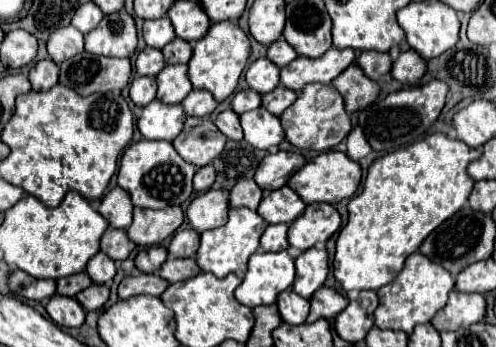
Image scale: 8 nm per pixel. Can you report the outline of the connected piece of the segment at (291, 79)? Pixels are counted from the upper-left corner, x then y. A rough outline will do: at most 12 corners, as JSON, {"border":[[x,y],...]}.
{"border":[[334,46],[320,58],[298,56],[280,68],[280,84],[294,92],[310,82],[330,84],[354,50]]}

